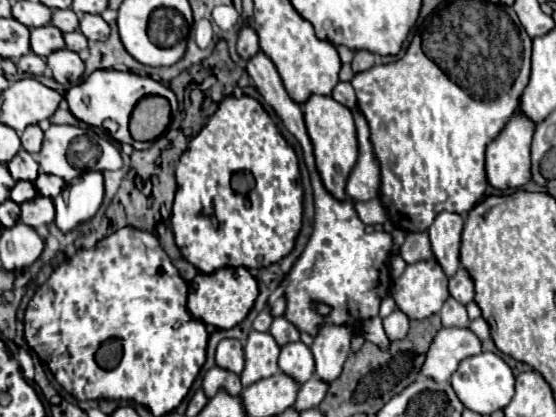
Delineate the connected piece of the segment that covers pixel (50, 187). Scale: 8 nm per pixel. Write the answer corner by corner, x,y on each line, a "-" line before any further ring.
41,173
41,175
37,177
37,181
35,181
35,187
37,187
37,191
39,191
41,195
49,197
49,199
57,197
57,195
61,193
63,185
65,185
65,181
63,181
61,177
47,175
47,173

